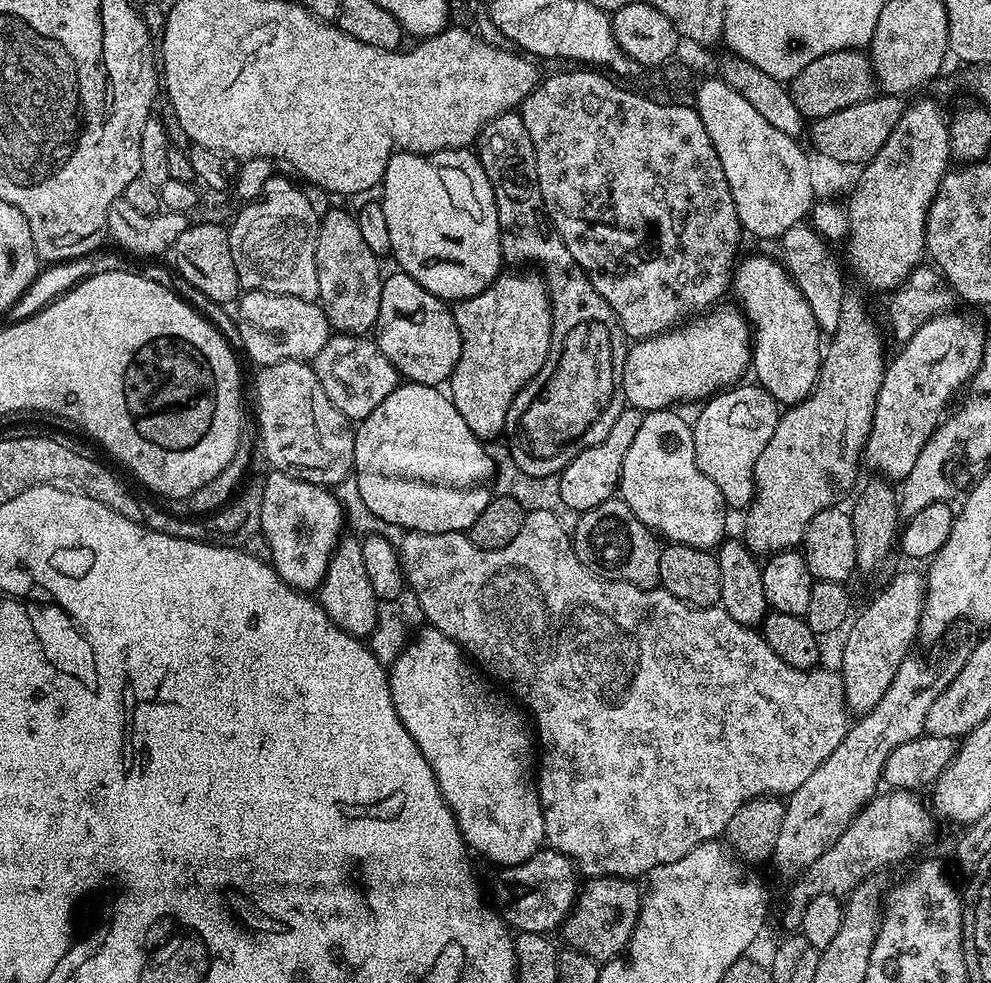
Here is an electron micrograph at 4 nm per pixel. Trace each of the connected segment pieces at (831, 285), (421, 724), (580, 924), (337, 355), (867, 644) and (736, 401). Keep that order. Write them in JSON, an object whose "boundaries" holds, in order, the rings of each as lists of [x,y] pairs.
{"boundaries":[[[[799,224],[786,230],[778,244],[782,246],[783,263],[809,302],[821,333],[826,336],[836,333],[838,321],[841,318],[842,302],[846,299],[846,291],[844,292],[844,278],[840,266],[832,256],[827,241],[814,228]]],[[[431,626],[421,627],[409,640],[408,645],[404,647],[402,654],[398,654],[396,661],[390,665],[388,681],[390,682],[390,694],[394,698],[394,708],[398,710],[398,718],[402,718],[402,726],[406,726],[410,738],[414,738],[414,742],[418,742],[418,750],[422,750],[426,762],[430,762],[430,766],[436,775],[436,781],[440,783],[444,801],[452,807],[454,818],[458,822],[460,832],[464,835],[464,841],[469,849],[473,853],[481,852],[486,859],[493,860],[496,866],[511,866],[526,862],[535,852],[539,852],[541,848],[545,847],[544,815],[540,809],[540,790],[538,787],[538,752],[534,747],[534,732],[526,719],[525,713],[507,695],[504,695],[505,697],[499,696],[487,684],[489,681],[473,667],[469,657],[459,644],[455,644],[453,640],[446,638],[446,634],[442,634],[442,630]]],[[[598,876],[579,889],[576,904],[562,925],[564,944],[597,962],[615,960],[627,949],[640,917],[642,888],[635,879],[623,876]]],[[[332,334],[329,335],[326,346],[318,350],[314,361],[318,378],[322,382],[322,390],[326,390],[326,398],[342,410],[349,421],[359,422],[398,387],[402,377],[396,367],[382,354],[375,339],[364,334]]],[[[900,572],[854,619],[847,625],[848,637],[840,652],[838,671],[844,680],[844,693],[853,713],[869,712],[890,690],[898,666],[910,655],[908,648],[915,641],[920,628],[920,614],[924,609],[924,586],[926,580],[916,572]]],[[[755,382],[737,383],[735,386],[729,386],[713,395],[711,398],[703,401],[700,413],[696,420],[691,421],[692,437],[694,438],[694,454],[702,474],[718,486],[722,494],[725,505],[729,509],[740,508],[747,509],[752,503],[752,496],[756,493],[756,483],[754,482],[754,466],[758,462],[758,454],[762,454],[766,442],[770,442],[770,434],[774,434],[774,426],[778,426],[780,421],[781,405],[776,403],[776,399],[768,393],[767,390],[760,387]]]]}

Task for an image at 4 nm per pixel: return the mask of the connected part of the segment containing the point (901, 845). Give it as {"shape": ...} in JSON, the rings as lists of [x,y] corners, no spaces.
{"shape":[[[893,789],[885,793],[874,796],[842,835],[791,883],[793,886],[788,892],[782,914],[785,931],[794,932],[800,928],[806,906],[813,898],[847,897],[866,877],[875,875],[884,866],[908,859],[923,844],[931,842],[933,809],[927,803],[924,805],[919,795],[913,792]]]}

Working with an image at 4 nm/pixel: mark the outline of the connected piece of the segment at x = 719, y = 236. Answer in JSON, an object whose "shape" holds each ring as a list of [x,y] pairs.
{"shape":[[[582,71],[586,72],[556,72],[545,80],[543,77],[534,91],[524,99],[518,111],[522,122],[526,122],[530,142],[534,142],[538,186],[551,227],[562,238],[562,242],[566,242],[566,250],[574,254],[574,262],[578,262],[580,269],[588,275],[594,290],[598,290],[598,294],[602,294],[610,310],[614,310],[625,337],[632,342],[648,340],[652,336],[668,332],[671,328],[680,327],[681,324],[709,311],[723,301],[720,299],[723,298],[724,291],[727,293],[730,288],[734,261],[737,259],[736,247],[740,244],[742,227],[726,174],[723,173],[722,162],[719,161],[714,144],[695,107],[688,105],[687,108],[684,104],[659,104],[648,96],[639,96],[638,93],[615,84],[620,83],[615,79],[612,81],[599,76],[599,71]]]}

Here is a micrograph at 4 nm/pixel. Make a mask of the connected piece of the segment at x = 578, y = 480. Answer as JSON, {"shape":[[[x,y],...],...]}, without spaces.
{"shape":[[[625,406],[614,421],[614,427],[598,446],[590,446],[582,450],[558,474],[562,502],[574,513],[589,512],[594,506],[602,506],[602,502],[613,499],[617,495],[622,474],[622,461],[626,459],[626,450],[634,442],[634,437],[642,426],[644,413],[641,408]]]}

